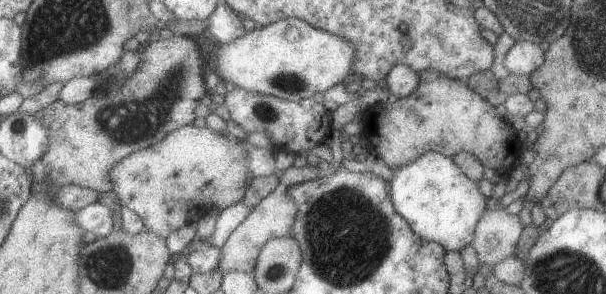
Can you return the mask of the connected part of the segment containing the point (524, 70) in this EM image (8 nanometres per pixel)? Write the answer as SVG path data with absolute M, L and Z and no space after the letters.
M518 40L508 49L508 53L504 54L501 63L510 74L528 76L544 63L544 52L536 43Z

